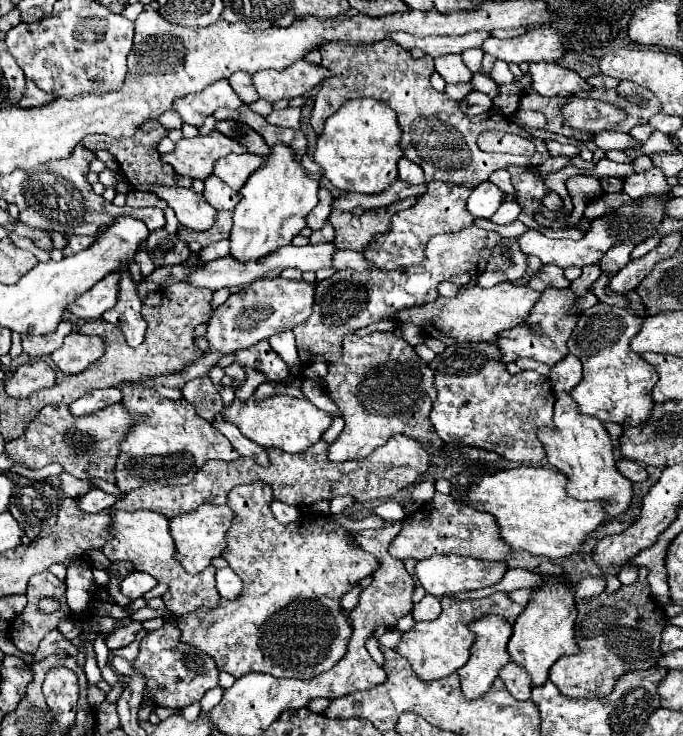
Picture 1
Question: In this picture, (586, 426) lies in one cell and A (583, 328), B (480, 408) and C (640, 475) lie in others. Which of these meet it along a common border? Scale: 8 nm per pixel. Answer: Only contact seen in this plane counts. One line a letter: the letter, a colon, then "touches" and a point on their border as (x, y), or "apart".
A: touches (582, 413)
B: touches (547, 427)
C: touches (622, 474)

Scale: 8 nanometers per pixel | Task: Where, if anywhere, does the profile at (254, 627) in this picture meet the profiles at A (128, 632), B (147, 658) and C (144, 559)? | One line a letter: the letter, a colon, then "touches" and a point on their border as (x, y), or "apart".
A: apart
B: touches (197, 648)
C: touches (201, 608)

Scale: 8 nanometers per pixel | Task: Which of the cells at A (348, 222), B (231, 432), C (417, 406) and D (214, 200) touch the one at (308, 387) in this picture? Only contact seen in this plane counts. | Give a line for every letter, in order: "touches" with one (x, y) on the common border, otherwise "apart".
A: apart
B: apart
C: touches (330, 399)
D: apart

